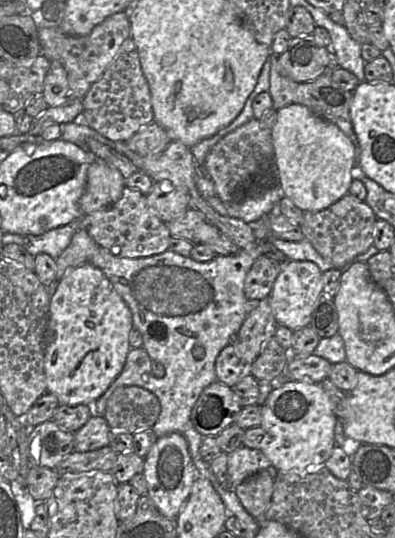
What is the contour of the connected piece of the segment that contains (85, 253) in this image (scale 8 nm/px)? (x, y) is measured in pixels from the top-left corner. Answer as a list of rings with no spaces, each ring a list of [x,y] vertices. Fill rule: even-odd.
[[[78,227],[70,244],[56,258],[56,281],[71,268],[89,262],[98,247],[99,245],[88,232],[84,228]]]

